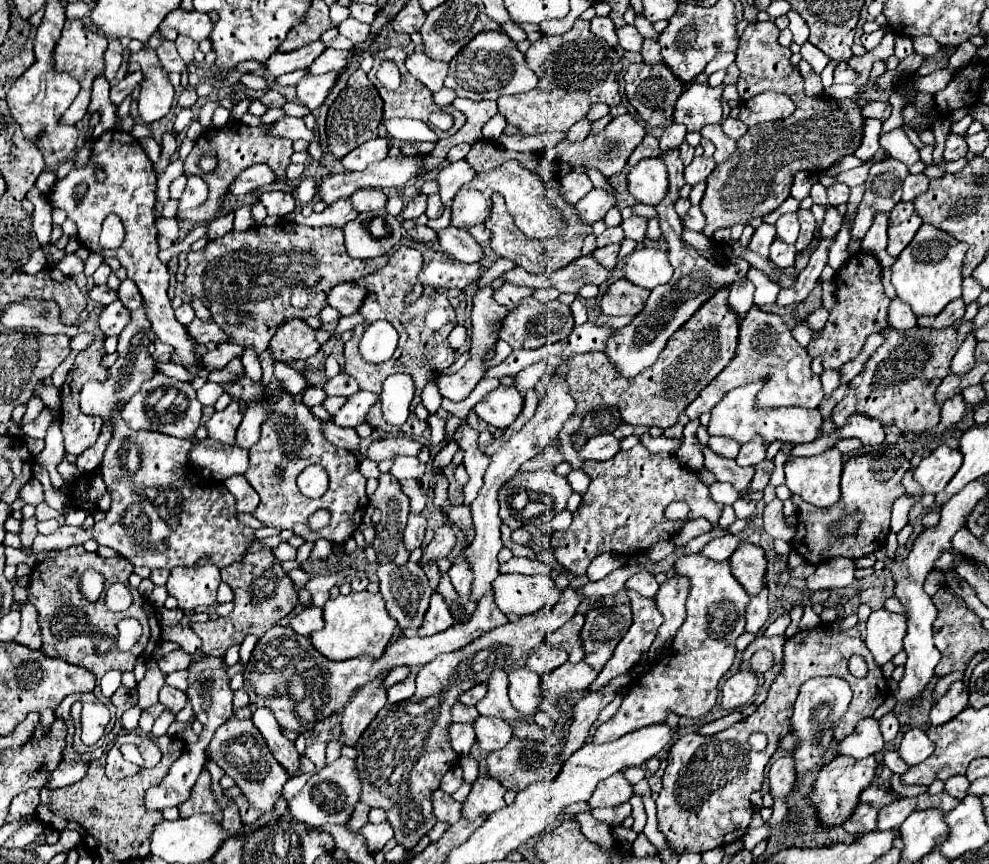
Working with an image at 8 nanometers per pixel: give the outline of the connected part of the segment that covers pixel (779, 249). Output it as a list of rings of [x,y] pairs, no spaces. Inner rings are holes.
[[[774,239],[772,247],[770,247],[770,259],[778,267],[792,267],[794,265],[794,257],[796,257],[796,247],[794,245],[786,245],[780,239]]]

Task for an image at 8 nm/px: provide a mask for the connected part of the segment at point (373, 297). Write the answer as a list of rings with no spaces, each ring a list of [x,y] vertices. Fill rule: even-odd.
[[[400,247],[400,249],[388,259],[388,263],[386,263],[380,271],[376,271],[376,273],[372,273],[372,275],[364,277],[364,279],[360,279],[360,281],[356,281],[358,287],[366,289],[366,297],[364,297],[360,309],[358,309],[358,313],[364,317],[364,325],[356,325],[356,327],[354,327],[354,335],[352,335],[352,339],[350,339],[348,343],[344,343],[344,357],[346,357],[344,371],[346,371],[348,375],[352,375],[352,377],[358,381],[358,387],[360,387],[360,389],[366,389],[366,391],[372,391],[372,393],[380,395],[382,381],[384,381],[388,375],[394,375],[394,373],[408,373],[408,375],[412,375],[412,379],[414,379],[414,383],[416,383],[416,393],[414,393],[414,401],[412,401],[412,413],[410,413],[408,421],[406,421],[402,427],[392,427],[392,425],[388,425],[388,423],[384,421],[382,411],[380,411],[380,401],[376,401],[376,403],[370,407],[370,413],[368,413],[368,417],[366,417],[366,423],[368,423],[372,429],[382,429],[382,431],[386,431],[386,433],[390,433],[390,435],[420,437],[420,435],[426,431],[428,423],[426,423],[426,421],[420,421],[420,419],[416,417],[414,407],[420,403],[420,393],[422,393],[422,389],[426,387],[426,383],[432,381],[434,375],[438,375],[438,373],[442,373],[446,367],[450,367],[450,365],[454,363],[454,359],[456,359],[454,351],[452,351],[450,345],[448,345],[448,333],[456,327],[456,313],[454,313],[452,305],[448,303],[448,297],[440,293],[440,295],[436,295],[434,299],[428,299],[428,301],[426,301],[424,297],[420,297],[420,299],[418,299],[416,303],[412,303],[412,305],[406,305],[406,303],[404,303],[406,293],[408,293],[408,291],[414,287],[414,283],[418,281],[418,273],[420,273],[420,269],[422,269],[422,253],[420,253],[418,249],[412,249],[412,247]],[[376,319],[386,319],[386,321],[390,321],[390,323],[396,327],[398,335],[400,335],[396,353],[392,355],[392,359],[388,359],[388,361],[382,363],[382,365],[370,365],[370,363],[364,363],[362,357],[360,357],[360,351],[358,351],[358,341],[360,341],[360,335],[362,335],[364,327],[366,327],[368,323],[376,321]]]

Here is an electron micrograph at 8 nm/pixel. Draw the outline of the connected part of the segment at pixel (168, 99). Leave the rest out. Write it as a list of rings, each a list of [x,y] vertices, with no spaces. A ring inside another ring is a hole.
[[[142,49],[138,53],[132,53],[132,59],[142,65],[144,81],[138,97],[138,109],[140,117],[144,121],[158,121],[162,119],[174,101],[174,87],[168,81],[168,73],[162,69],[162,63],[158,63],[154,49]]]

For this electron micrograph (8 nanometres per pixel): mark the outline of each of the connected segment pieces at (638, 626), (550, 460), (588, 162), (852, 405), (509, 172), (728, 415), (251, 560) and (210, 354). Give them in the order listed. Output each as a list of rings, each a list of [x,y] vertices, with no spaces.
[[[627,589],[627,594],[632,599],[632,625],[624,639],[618,643],[612,659],[588,687],[590,691],[602,691],[614,677],[628,673],[648,651],[656,637],[656,629],[662,623],[662,615],[654,607],[654,599],[646,599],[632,589]]]
[[[554,441],[554,443],[550,443],[550,447],[546,447],[546,451],[538,453],[534,459],[526,461],[526,463],[522,465],[522,471],[554,469],[554,467],[556,467],[558,463],[562,463],[562,461],[564,461],[564,457],[562,457],[560,451],[558,451],[558,441]]]
[[[630,113],[620,115],[616,119],[612,119],[600,133],[596,135],[588,135],[582,143],[568,143],[568,141],[560,141],[552,153],[560,159],[560,161],[568,161],[572,167],[596,167],[604,177],[612,177],[616,173],[620,173],[626,165],[626,159],[630,157],[630,151],[634,151],[634,147],[642,141],[642,137],[646,135],[644,125]]]
[[[952,323],[942,331],[930,331],[914,327],[914,331],[894,331],[892,327],[884,329],[884,343],[868,359],[862,373],[858,373],[848,385],[850,393],[836,403],[832,411],[832,423],[836,429],[844,427],[852,415],[866,415],[878,419],[882,427],[896,427],[900,433],[924,433],[938,425],[938,405],[934,391],[940,381],[950,373],[950,361],[956,355],[958,347],[964,343],[972,323]]]
[[[510,159],[493,171],[477,174],[470,183],[464,185],[452,201],[452,219],[450,225],[458,229],[468,229],[478,223],[484,223],[490,217],[492,209],[491,196],[496,191],[506,199],[508,211],[514,217],[516,227],[530,239],[550,239],[560,237],[568,229],[568,221],[560,209],[554,209],[548,197],[548,189],[538,173],[526,169],[520,161]]]
[[[750,383],[746,387],[738,387],[728,391],[722,401],[712,409],[708,433],[732,437],[738,443],[748,443],[754,435],[762,435],[766,445],[774,439],[790,441],[790,443],[810,443],[818,437],[818,427],[822,425],[822,417],[818,409],[802,409],[802,407],[776,407],[776,409],[754,409],[754,395],[762,383]]]
[[[270,549],[256,553],[246,553],[242,561],[224,567],[222,581],[226,581],[234,591],[234,611],[220,619],[210,619],[206,623],[192,623],[192,631],[202,639],[202,651],[224,655],[226,649],[244,641],[248,633],[262,637],[270,627],[274,627],[282,617],[286,617],[298,605],[298,593],[292,587],[290,577],[282,571],[280,563],[274,561]]]
[[[220,343],[214,349],[206,349],[206,347],[196,349],[196,355],[206,369],[222,369],[230,359],[240,357],[242,353],[244,353],[244,347],[234,343]]]

